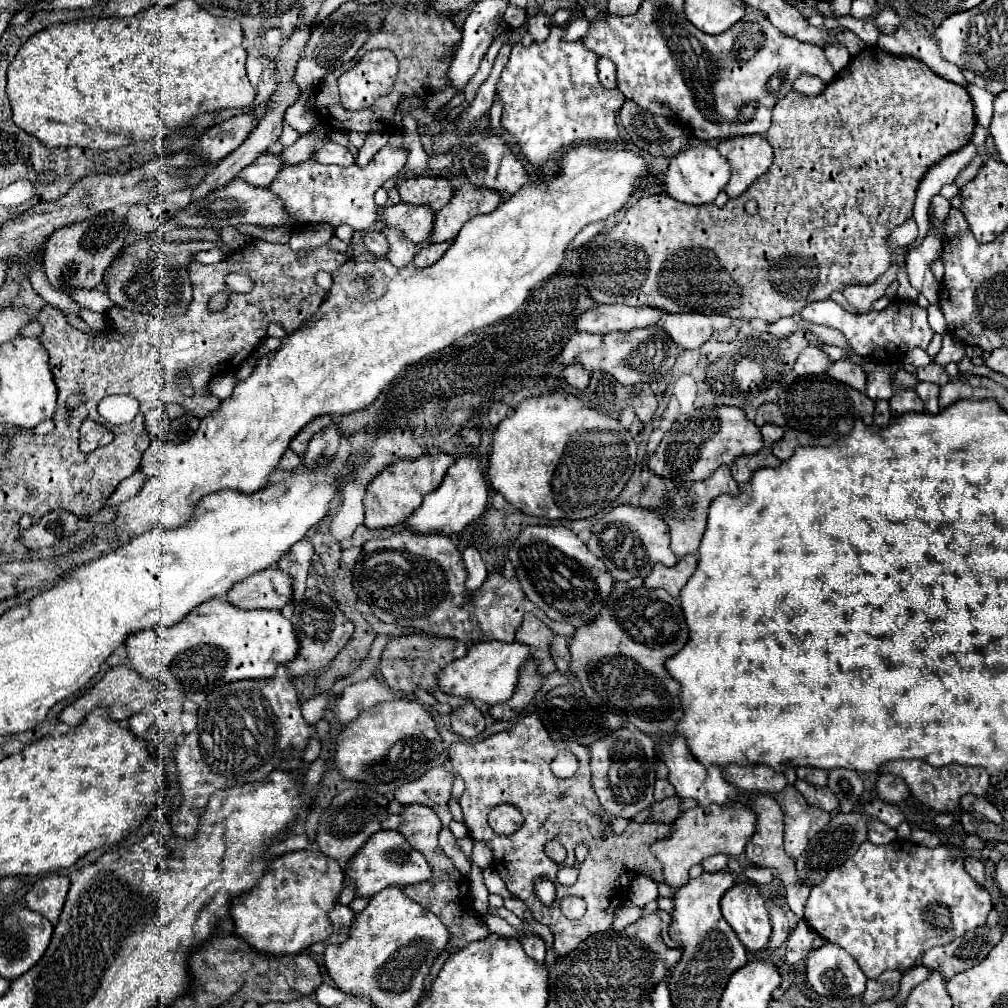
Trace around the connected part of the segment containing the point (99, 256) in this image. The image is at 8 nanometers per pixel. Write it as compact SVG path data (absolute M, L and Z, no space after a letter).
M104 212L84 222L58 228L44 248L44 272L50 284L66 294L70 294L70 288L96 288L102 282L104 270L122 250L130 230L130 224L114 212Z

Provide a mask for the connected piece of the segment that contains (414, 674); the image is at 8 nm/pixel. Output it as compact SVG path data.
M402 634L388 640L382 656L380 656L380 674L384 682L402 692L412 692L416 686L422 686L424 690L438 688L436 684L436 672L442 670L452 660L462 658L468 652L466 644L460 640L450 638L432 638L432 636L420 636L420 634Z

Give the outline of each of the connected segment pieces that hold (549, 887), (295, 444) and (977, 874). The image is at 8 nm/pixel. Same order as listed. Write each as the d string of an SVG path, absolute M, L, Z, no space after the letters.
M538 878L538 882L534 884L534 894L538 896L538 900L544 904L544 906L550 906L554 902L554 884L550 880L544 880L544 878Z
M318 416L316 420L308 422L308 424L306 424L306 426L292 438L292 442L290 442L290 450L294 450L294 452L304 460L304 450L306 450L310 438L312 438L316 432L320 432L322 428L326 428L332 420L334 420L332 416Z
M966 858L964 866L966 866L966 872L968 872L978 884L984 884L984 864L982 864L982 860Z

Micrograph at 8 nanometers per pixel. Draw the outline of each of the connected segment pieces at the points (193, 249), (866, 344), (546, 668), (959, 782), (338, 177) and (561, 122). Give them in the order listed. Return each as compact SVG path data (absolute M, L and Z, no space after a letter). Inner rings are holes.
M136 240L124 250L118 260L124 260L122 266L110 272L110 280L106 284L108 298L130 312L140 314L156 314L166 312L174 316L182 316L192 302L192 282L188 278L188 264L200 250L214 248L214 242L162 242L162 240Z
M822 300L822 302L808 304L800 312L800 316L808 322L840 330L850 340L852 348L860 356L872 358L872 360L890 360L912 348L928 348L928 344L934 336L932 328L928 326L928 320L926 320L928 318L926 308L920 308L916 302L906 302L906 300L890 302L884 310L868 312L868 314L850 314L834 300Z
M532 614L524 616L522 626L516 630L516 640L530 648L532 660L538 660L538 672L540 674L550 674L556 670L554 660L548 652L552 636L554 636L552 630Z
M924 760L890 762L882 768L880 774L888 774L888 772L900 772L900 776L904 776L904 780L908 780L908 788L912 788L912 796L916 800L920 800L922 804L934 808L936 812L954 812L964 794L984 796L988 790L988 784L990 784L990 776L984 768L972 768L972 766L934 768L934 766L926 764Z
M386 144L382 150L374 154L370 164L362 170L356 164L348 168L340 168L340 166L322 166L314 160L306 160L282 168L278 178L270 184L270 190L284 200L288 214L292 214L292 218L300 226L326 222L332 226L348 224L354 230L368 230L378 218L374 192L382 188L382 184L406 164L406 158L408 158L408 148L404 144L396 144L396 146Z
M560 26L550 28L550 36L542 44L532 44L528 48L514 46L510 60L498 80L498 94L504 100L502 122L504 128L520 142L520 150L526 160L534 166L544 164L554 152L560 152L566 146L576 146L582 138L608 138L618 136L616 112L624 104L624 94L616 88L604 88L596 76L598 54L588 50L582 40L566 42Z

